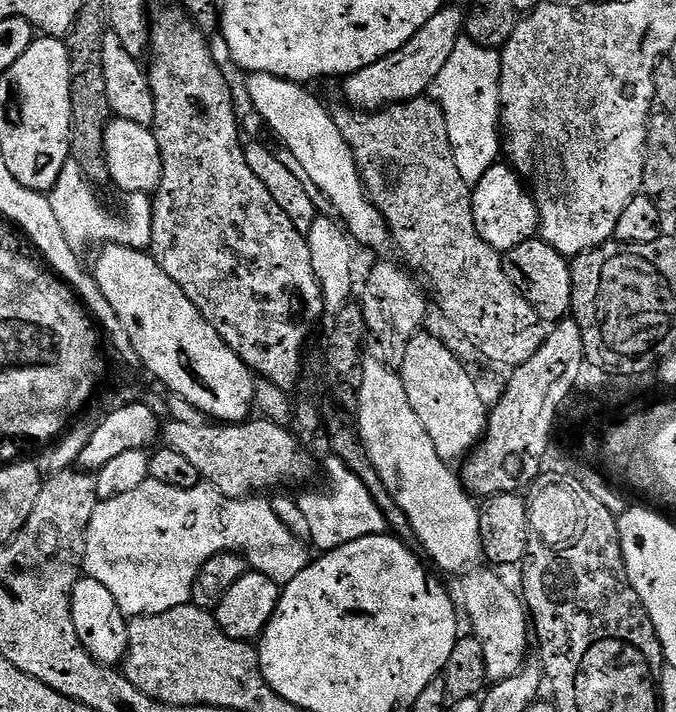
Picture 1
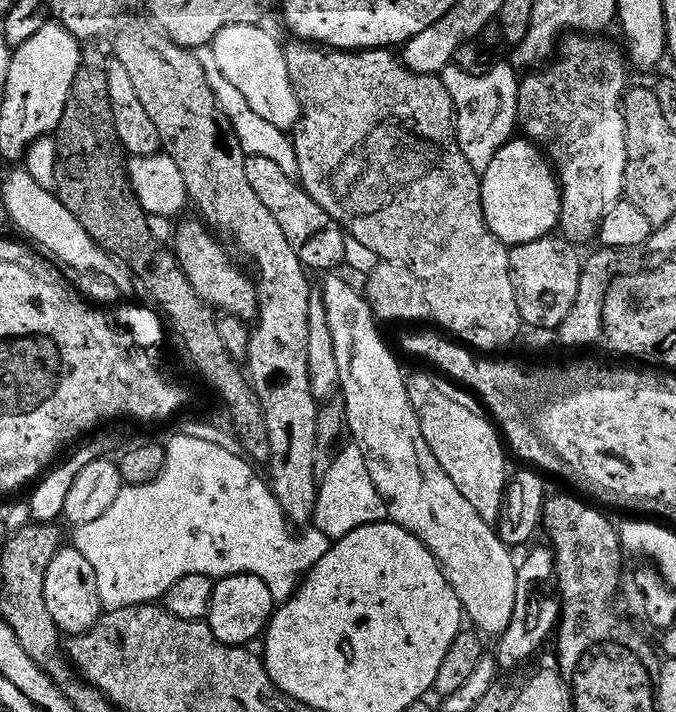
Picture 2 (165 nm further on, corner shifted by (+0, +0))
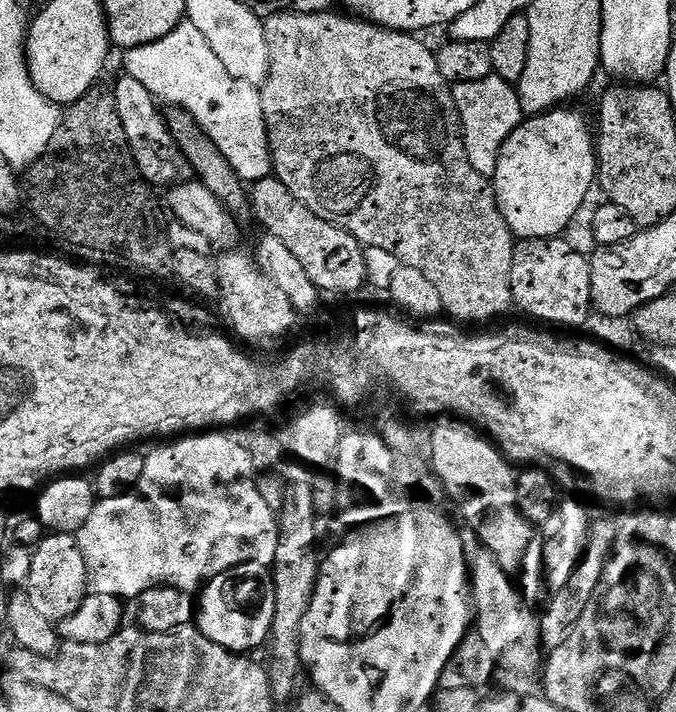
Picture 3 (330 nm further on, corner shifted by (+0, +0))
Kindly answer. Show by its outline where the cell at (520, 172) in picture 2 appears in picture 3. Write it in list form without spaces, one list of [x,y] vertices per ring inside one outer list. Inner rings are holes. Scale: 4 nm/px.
[[[557,106],[550,112],[538,116],[528,116],[506,138],[498,154],[498,166],[494,177],[496,201],[510,226],[513,237],[520,240],[550,240],[565,235],[564,231],[572,224],[572,219],[580,212],[588,191],[597,183],[596,141],[593,129],[588,129],[588,120],[572,106]]]

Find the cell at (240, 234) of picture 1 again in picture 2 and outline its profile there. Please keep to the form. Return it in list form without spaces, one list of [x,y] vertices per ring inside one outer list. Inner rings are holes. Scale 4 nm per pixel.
[[[181,219],[174,237],[176,261],[182,266],[186,278],[190,278],[190,286],[194,286],[194,290],[198,290],[201,298],[217,313],[227,314],[245,322],[255,321],[260,307],[257,281],[251,275],[248,277],[242,269],[235,268],[227,250],[219,244],[221,241],[217,233],[213,232],[203,219],[195,219]]]

